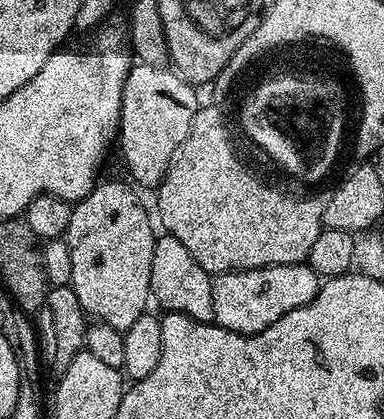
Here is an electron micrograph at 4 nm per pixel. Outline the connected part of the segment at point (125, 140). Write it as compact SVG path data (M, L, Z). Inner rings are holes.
M132 64L121 91L117 149L123 152L127 173L136 186L154 190L163 182L173 155L177 155L177 147L181 147L185 135L189 135L193 115L201 107L201 100L195 93L198 93L196 86L170 68Z

